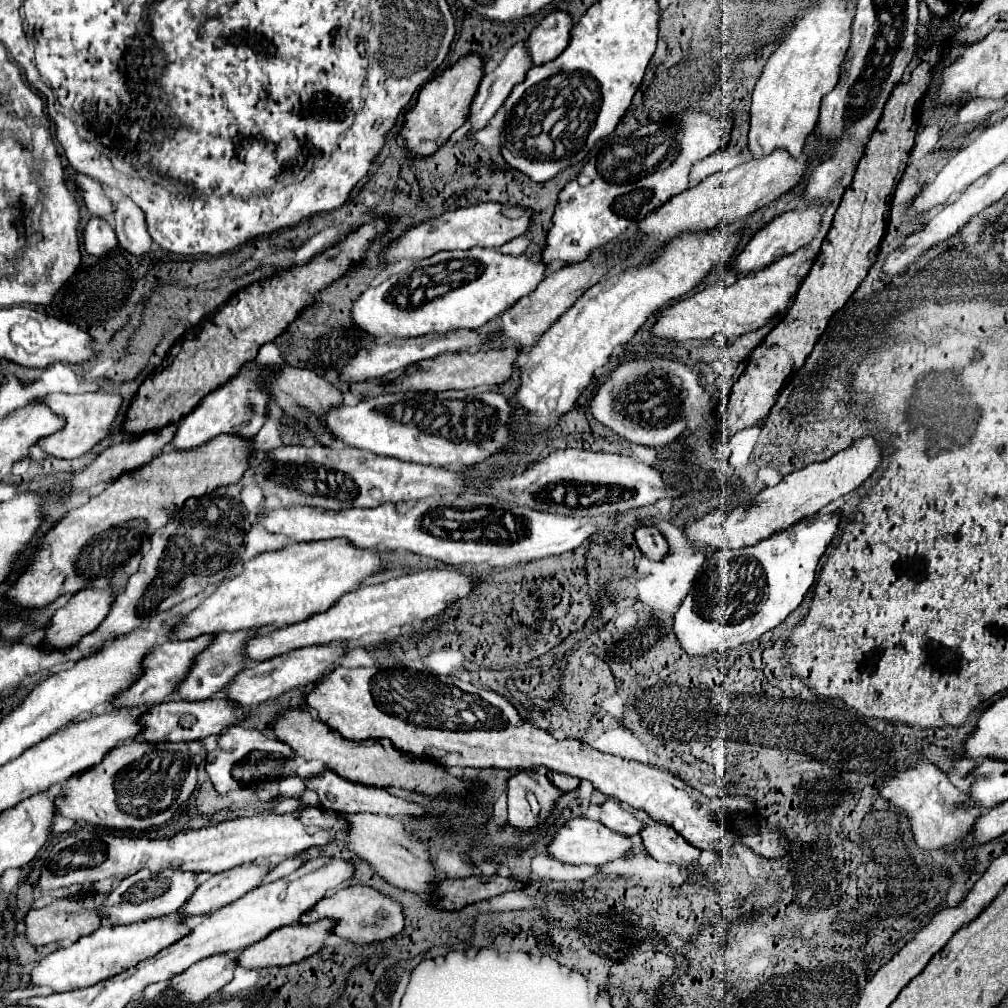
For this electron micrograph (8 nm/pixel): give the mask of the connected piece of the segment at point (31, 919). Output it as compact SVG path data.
M81 896L81 900L55 900L43 908L33 908L27 918L27 938L35 946L45 946L49 942L65 940L69 938L71 942L79 940L81 936L87 936L89 932L95 932L101 926L101 904L95 896Z

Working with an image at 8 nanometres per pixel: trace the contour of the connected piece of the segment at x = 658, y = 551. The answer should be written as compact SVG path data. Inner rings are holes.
M641 526L637 528L635 532L635 540L637 540L637 546L641 548L641 552L649 558L649 560L663 560L669 552L669 546L667 546L667 540L665 536L655 528L655 526Z

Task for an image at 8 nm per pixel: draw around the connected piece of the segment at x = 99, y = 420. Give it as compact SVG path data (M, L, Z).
M49 394L43 398L43 402L59 416L65 416L67 426L53 434L47 436L39 442L39 448L43 448L47 454L55 456L55 458L79 458L83 454L87 454L93 446L97 446L103 438L107 438L111 434L111 428L117 420L117 414L121 410L123 398L119 394Z

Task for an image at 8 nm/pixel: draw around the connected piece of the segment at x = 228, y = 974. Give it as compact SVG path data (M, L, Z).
M213 954L175 976L169 988L177 992L181 1006L201 1004L207 996L219 992L225 984L233 980L235 968L235 954Z

